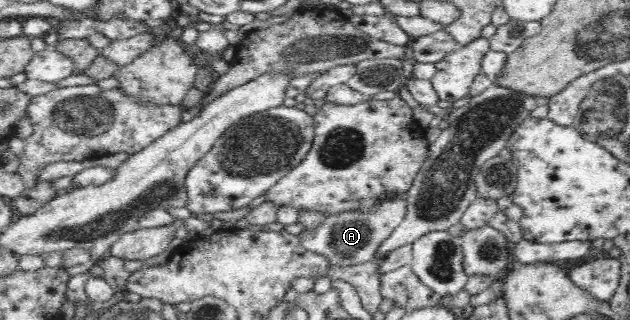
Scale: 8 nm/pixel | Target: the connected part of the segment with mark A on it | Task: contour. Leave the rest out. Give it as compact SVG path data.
M409 191L396 195L393 199L383 200L369 211L345 211L339 214L325 215L323 222L309 230L304 228L299 239L306 250L321 253L335 266L357 266L374 260L380 246L391 237L391 233L403 222L407 210Z

